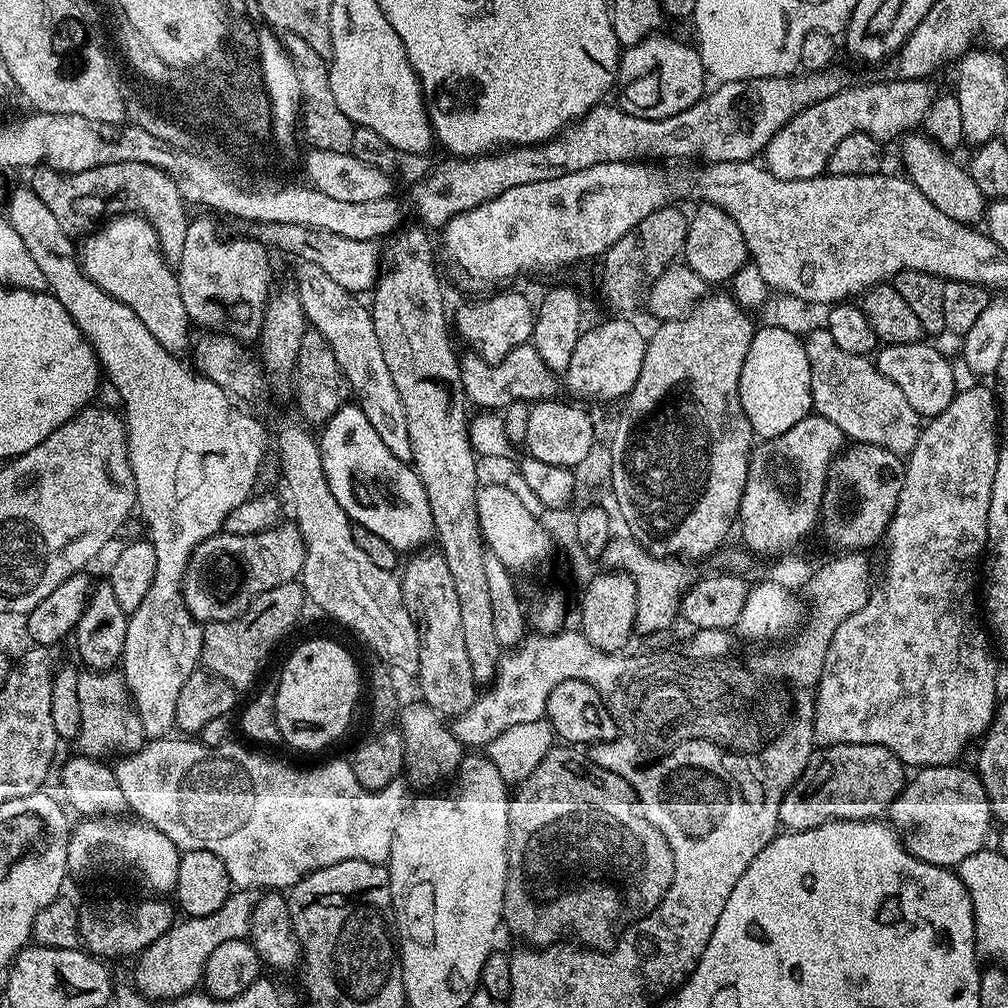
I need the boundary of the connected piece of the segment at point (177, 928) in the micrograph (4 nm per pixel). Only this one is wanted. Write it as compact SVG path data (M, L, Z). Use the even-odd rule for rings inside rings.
M222 902L222 906L218 906L218 910L214 910L214 914L184 918L181 919L181 924L180 921L173 923L172 928L166 930L166 934L162 934L162 938L158 938L150 947L139 953L138 959L135 961L135 963L137 962L136 976L134 975L136 989L150 1000L173 1000L193 991L204 979L204 967L210 954L214 954L214 950L218 950L218 946L222 946L222 942L245 939L248 936L251 917L228 916L228 903Z

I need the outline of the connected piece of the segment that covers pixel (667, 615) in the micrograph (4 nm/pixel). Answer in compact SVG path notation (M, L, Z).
M612 538L602 555L603 567L608 570L627 572L636 587L635 631L660 632L671 626L680 616L680 599L694 579L689 565L680 558L655 556L631 538Z

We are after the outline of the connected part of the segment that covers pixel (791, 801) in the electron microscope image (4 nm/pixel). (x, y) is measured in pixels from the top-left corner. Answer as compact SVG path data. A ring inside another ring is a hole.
M826 744L813 751L806 770L780 803L780 827L805 832L831 820L870 820L891 809L906 783L906 766L881 744Z

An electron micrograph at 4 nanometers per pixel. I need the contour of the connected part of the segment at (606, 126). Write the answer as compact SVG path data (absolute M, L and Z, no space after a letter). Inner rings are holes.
M833 66L822 72L804 72L757 80L726 80L717 83L715 87L713 92L711 89L703 97L702 103L690 106L682 110L682 114L674 114L670 118L638 118L622 111L615 103L601 102L585 116L569 124L560 135L553 136L543 144L508 146L483 156L448 158L445 164L438 165L425 180L418 181L412 188L412 200L416 203L417 214L420 215L419 223L429 229L439 229L458 214L474 210L482 206L482 202L498 198L498 194L506 194L506 190L514 190L514 186L522 186L526 182L542 182L555 176L570 174L574 170L586 170L586 166L598 166L602 162L644 162L651 159L650 156L701 156L701 161L710 164L752 160L763 153L770 138L774 138L774 134L778 134L782 126L789 124L795 116L805 112L810 106L844 91L846 81L843 70L839 66Z

